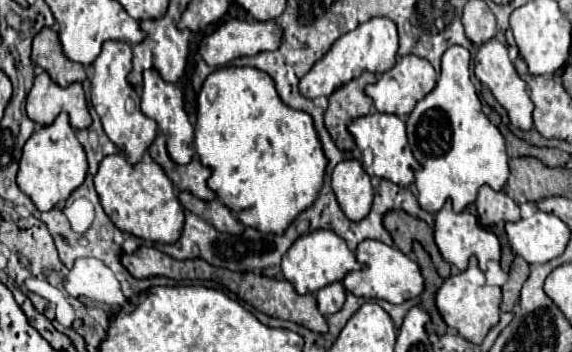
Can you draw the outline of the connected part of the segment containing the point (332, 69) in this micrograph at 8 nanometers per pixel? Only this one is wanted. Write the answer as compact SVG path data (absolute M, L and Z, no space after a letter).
M373 17L333 43L329 53L323 59L319 59L305 77L301 77L299 93L307 99L315 99L321 95L329 97L333 91L343 87L343 83L349 83L351 79L355 79L355 75L361 75L363 71L381 75L395 65L397 49L399 49L397 25L387 17Z

